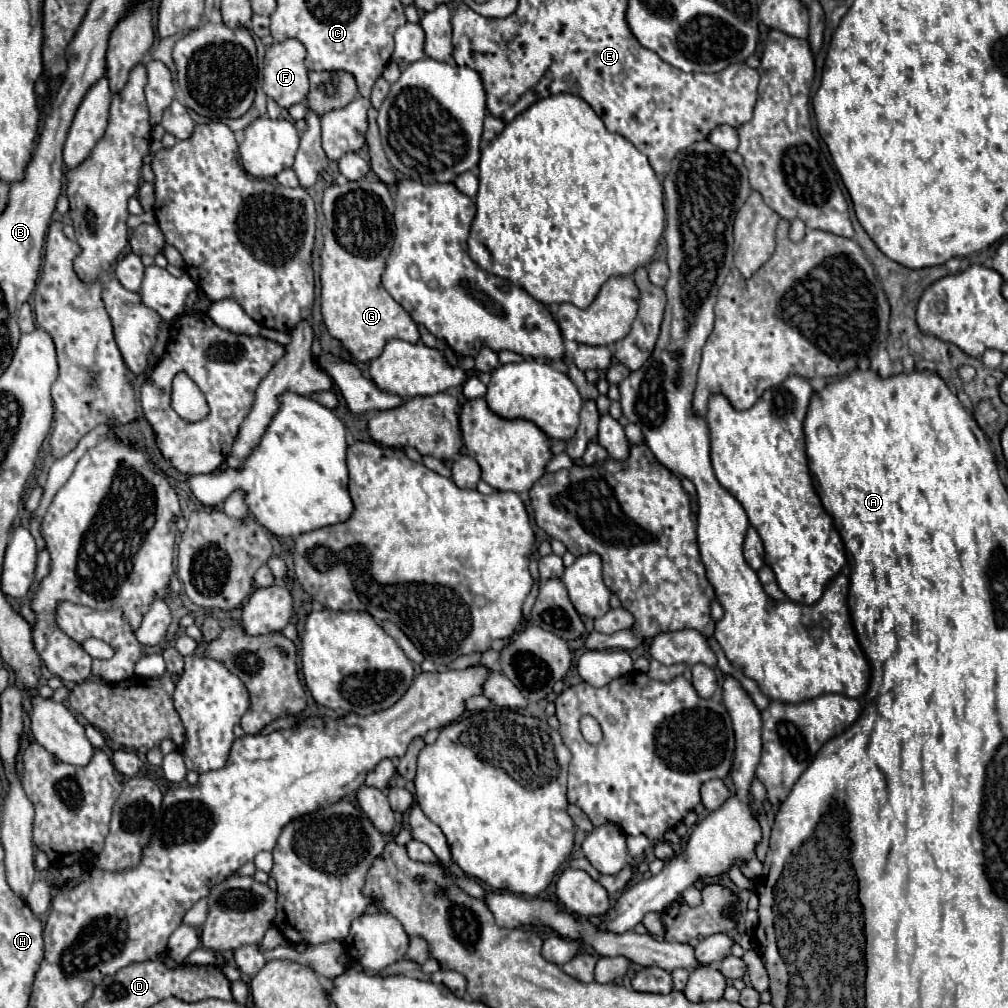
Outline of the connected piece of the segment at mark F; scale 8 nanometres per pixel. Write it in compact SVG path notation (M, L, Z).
M285 39L267 49L263 91L285 109L305 101L309 93L307 67L303 63L305 53L305 47L297 39Z

